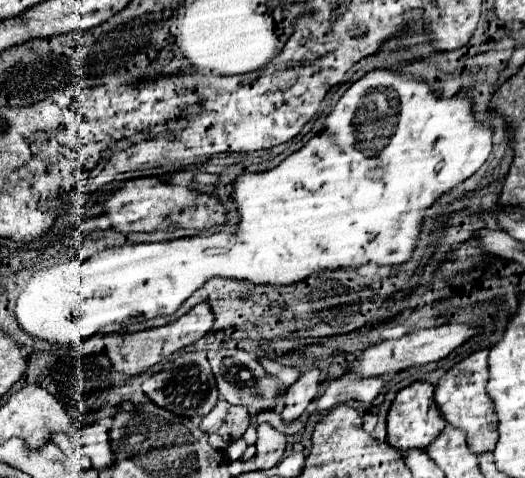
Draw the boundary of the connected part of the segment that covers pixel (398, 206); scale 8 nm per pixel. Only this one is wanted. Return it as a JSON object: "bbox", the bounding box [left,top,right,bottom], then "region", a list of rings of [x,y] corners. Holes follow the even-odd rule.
{"bbox":[17,70,491,346],"region":[[[375,70],[369,72],[367,76],[363,76],[361,80],[357,80],[355,84],[349,86],[349,90],[343,94],[343,98],[337,102],[335,110],[327,116],[325,120],[325,132],[319,134],[317,138],[311,138],[299,152],[291,154],[289,158],[285,158],[277,168],[269,170],[269,172],[261,172],[261,174],[243,174],[237,178],[237,182],[233,184],[233,200],[237,204],[239,216],[241,216],[241,224],[237,230],[237,234],[225,234],[225,232],[217,232],[209,238],[179,238],[173,242],[165,242],[165,244],[131,244],[131,246],[119,246],[119,248],[107,248],[99,254],[95,254],[93,258],[85,260],[85,262],[65,262],[47,270],[37,272],[27,288],[19,294],[17,298],[17,322],[21,326],[21,330],[33,338],[39,340],[47,340],[51,344],[61,344],[61,346],[79,346],[85,340],[89,340],[95,334],[103,334],[105,326],[109,324],[125,324],[129,316],[145,316],[145,320],[157,318],[157,316],[167,316],[167,314],[175,314],[179,310],[179,306],[195,292],[199,290],[207,280],[211,278],[229,278],[229,280],[245,280],[249,284],[261,286],[261,284],[269,284],[269,286],[291,286],[297,282],[307,280],[311,274],[319,272],[319,270],[337,270],[337,268],[357,268],[363,264],[377,264],[377,266],[391,266],[391,268],[399,268],[405,262],[411,260],[413,250],[417,246],[419,234],[421,234],[421,226],[425,220],[425,210],[431,208],[443,194],[447,194],[453,186],[461,184],[463,180],[471,178],[489,158],[491,154],[491,130],[485,124],[479,124],[473,116],[471,110],[471,102],[467,100],[465,94],[457,94],[453,98],[435,98],[431,88],[415,78],[407,78],[403,74],[395,74],[389,70]],[[373,90],[379,92],[379,96],[375,96],[377,104],[369,106],[367,102],[367,94],[371,94]]]}

